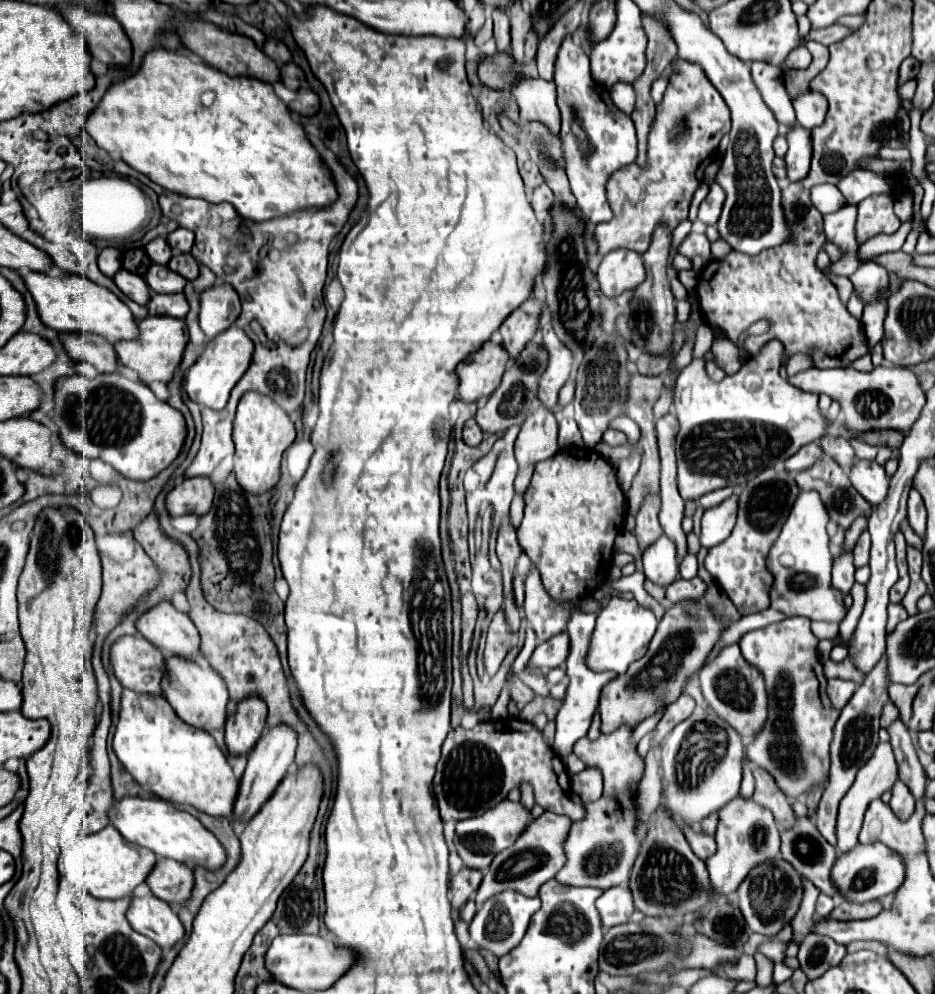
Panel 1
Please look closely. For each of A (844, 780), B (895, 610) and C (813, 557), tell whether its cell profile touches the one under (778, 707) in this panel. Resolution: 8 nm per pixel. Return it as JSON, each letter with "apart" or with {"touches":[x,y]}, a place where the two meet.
{"A":{"touches":[829,748]},"B":"apart","C":{"touches":[775,622]}}

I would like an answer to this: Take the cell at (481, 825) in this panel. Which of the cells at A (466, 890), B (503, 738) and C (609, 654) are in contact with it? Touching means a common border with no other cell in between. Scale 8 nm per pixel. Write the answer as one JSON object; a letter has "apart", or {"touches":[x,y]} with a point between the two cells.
{"A":{"touches":[474,868]},"B":{"touches":[482,812]},"C":"apart"}

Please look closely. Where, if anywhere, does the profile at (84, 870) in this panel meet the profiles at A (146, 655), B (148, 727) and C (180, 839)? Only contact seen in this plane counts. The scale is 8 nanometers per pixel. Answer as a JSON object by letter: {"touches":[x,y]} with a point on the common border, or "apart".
{"A":"apart","B":"apart","C":{"touches":[132,843]}}

